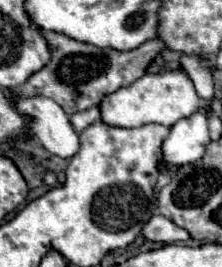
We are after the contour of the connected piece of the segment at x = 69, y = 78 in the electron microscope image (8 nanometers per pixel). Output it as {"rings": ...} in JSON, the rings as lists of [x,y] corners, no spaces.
{"rings":[[[39,30],[41,36],[47,40],[51,48],[51,60],[47,66],[43,66],[39,72],[31,74],[25,84],[17,88],[23,96],[47,96],[55,100],[69,116],[81,110],[87,110],[91,106],[99,106],[101,98],[105,94],[115,92],[121,86],[133,84],[137,78],[141,78],[147,70],[147,66],[153,62],[155,54],[165,48],[165,44],[159,38],[147,40],[137,50],[131,52],[117,52],[109,48],[97,48],[91,44],[83,44],[77,40],[71,40],[57,32]]]}

